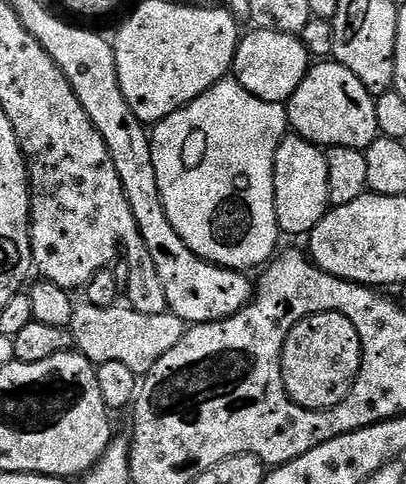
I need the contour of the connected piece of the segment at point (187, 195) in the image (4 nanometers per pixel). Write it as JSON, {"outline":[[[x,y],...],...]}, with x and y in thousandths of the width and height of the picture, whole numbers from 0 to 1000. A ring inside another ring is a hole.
{"outline":[[[574,159],[547,163],[532,176],[522,176],[522,184],[512,184],[493,200],[483,200],[483,209],[473,209],[461,221],[448,221],[433,233],[404,242],[404,250],[377,256],[369,283],[374,341],[384,349],[384,382],[394,382],[404,440],[414,440],[414,457],[424,457],[424,473],[433,473],[433,481],[443,481],[453,506],[463,506],[463,514],[473,514],[473,523],[483,523],[515,543],[530,543],[537,552],[559,552],[599,564],[613,562],[618,558],[613,552],[638,550],[635,554],[643,554],[677,533],[680,521],[687,517],[690,479],[680,457],[680,424],[675,421],[675,326],[690,291],[704,285],[707,277],[709,248],[702,219],[690,213],[640,209],[640,200],[611,192],[611,184],[601,184],[601,176],[591,176]]]}

